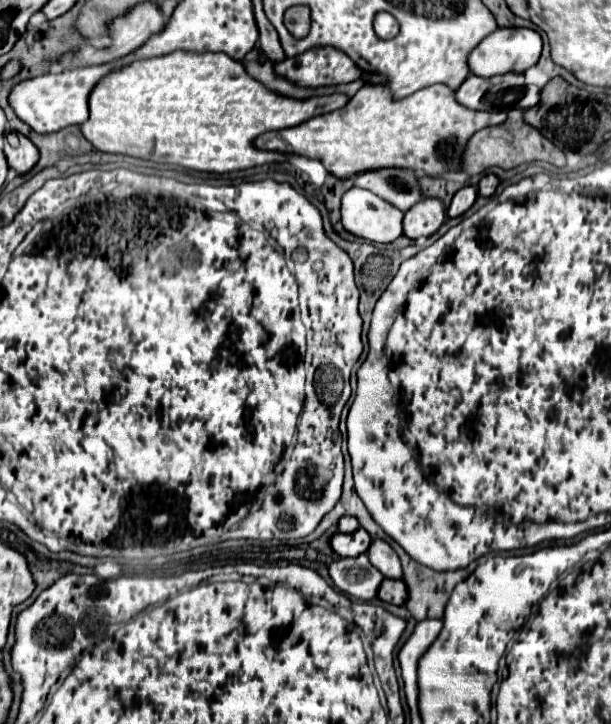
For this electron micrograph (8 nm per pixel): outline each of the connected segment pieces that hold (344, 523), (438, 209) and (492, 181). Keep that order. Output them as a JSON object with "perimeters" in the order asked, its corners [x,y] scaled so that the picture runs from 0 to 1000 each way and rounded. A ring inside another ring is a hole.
{"perimeters":[[[[560,713],[556,721],[553,721],[553,732],[563,735],[563,738],[576,738],[576,735],[583,735],[586,729],[589,729],[589,724],[586,724],[586,718],[576,715],[576,713]]],[[[691,273],[661,298],[661,323],[674,331],[710,323],[730,301],[730,290],[720,273]]],[[[795,240],[786,254],[782,254],[782,268],[786,271],[805,271],[818,254],[818,246],[812,240]]]]}

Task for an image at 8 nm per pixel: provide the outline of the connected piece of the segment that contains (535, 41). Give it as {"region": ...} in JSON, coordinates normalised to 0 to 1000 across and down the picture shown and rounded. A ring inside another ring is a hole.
{"region":[[[815,39],[802,50],[795,50],[766,77],[769,99],[789,108],[802,108],[812,102],[828,99],[861,99],[867,91],[874,91],[887,72],[887,52],[871,39]]]}

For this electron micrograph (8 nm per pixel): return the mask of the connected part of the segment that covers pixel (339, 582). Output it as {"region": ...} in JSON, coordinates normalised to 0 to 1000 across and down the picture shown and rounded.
{"region":[[[599,765],[543,776],[540,798],[553,815],[586,829],[612,829],[619,823],[622,807],[628,804],[628,796],[606,779]]]}

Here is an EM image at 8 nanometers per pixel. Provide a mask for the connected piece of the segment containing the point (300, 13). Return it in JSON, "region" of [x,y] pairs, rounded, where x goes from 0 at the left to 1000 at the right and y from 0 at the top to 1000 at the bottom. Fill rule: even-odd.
{"region":[[[478,8],[465,17],[465,36],[481,52],[498,52],[507,41],[507,14],[504,8]]]}

